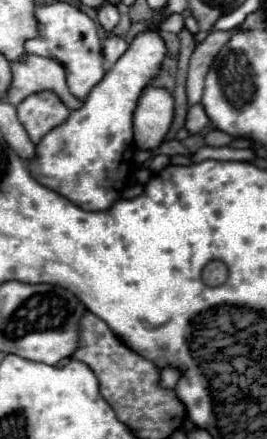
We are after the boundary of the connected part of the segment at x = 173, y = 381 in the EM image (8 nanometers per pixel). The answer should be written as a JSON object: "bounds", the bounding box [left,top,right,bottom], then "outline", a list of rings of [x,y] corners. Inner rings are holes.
{"bounds":[163,367,183,387],"outline":[[[165,367],[163,369],[163,387],[175,387],[183,371],[179,367]]]}

